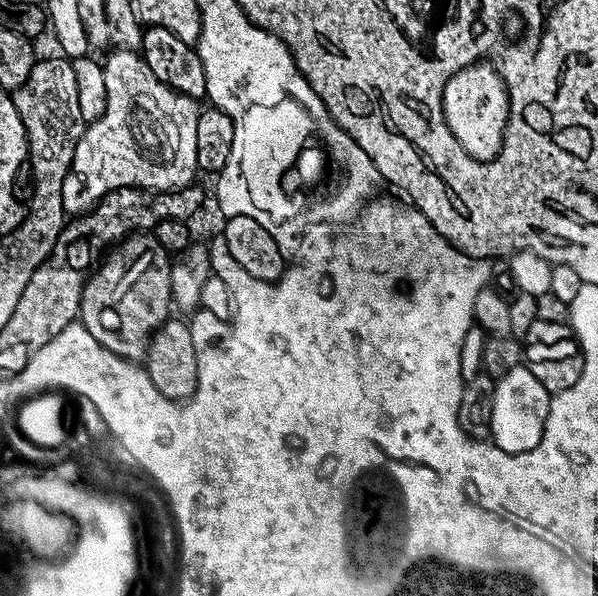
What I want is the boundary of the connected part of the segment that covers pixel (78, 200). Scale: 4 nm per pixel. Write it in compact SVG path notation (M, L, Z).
M116 49L111 52L109 59L103 60L104 72L106 73L106 113L98 117L98 121L87 124L74 149L74 161L70 165L70 173L66 173L66 181L62 185L62 205L65 212L72 217L80 217L85 213L91 212L92 208L107 197L114 189L123 187L143 187L145 191L174 191L178 187L187 187L193 182L192 179L198 175L196 162L198 161L198 117L202 110L201 104L195 99L186 97L174 89L170 89L146 65L146 61L135 50Z

